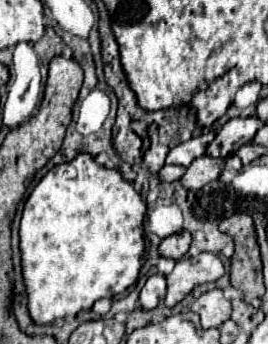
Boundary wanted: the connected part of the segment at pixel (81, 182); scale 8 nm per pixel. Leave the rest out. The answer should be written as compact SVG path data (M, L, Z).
M78 154L72 162L64 162L54 166L42 180L40 184L32 190L32 194L28 196L24 210L22 210L22 220L20 220L20 254L22 254L22 276L24 276L24 286L26 286L26 296L28 296L28 312L34 324L44 324L50 326L54 320L58 318L68 318L68 316L76 316L82 310L90 310L90 306L100 300L100 298L114 298L116 294L126 292L126 288L130 288L136 278L138 272L142 268L142 252L144 252L144 232L142 232L142 222L144 222L144 214L146 214L146 202L144 198L132 188L130 182L126 182L118 170L110 170L104 168L100 164L94 162L94 158L90 154Z

